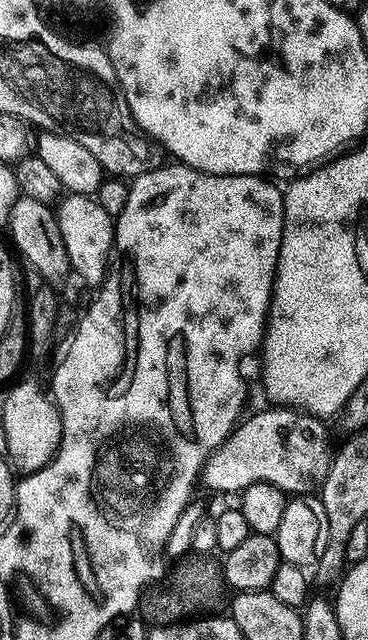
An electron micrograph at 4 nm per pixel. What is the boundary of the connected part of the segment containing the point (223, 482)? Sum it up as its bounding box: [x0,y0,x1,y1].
[203,406,333,495]

